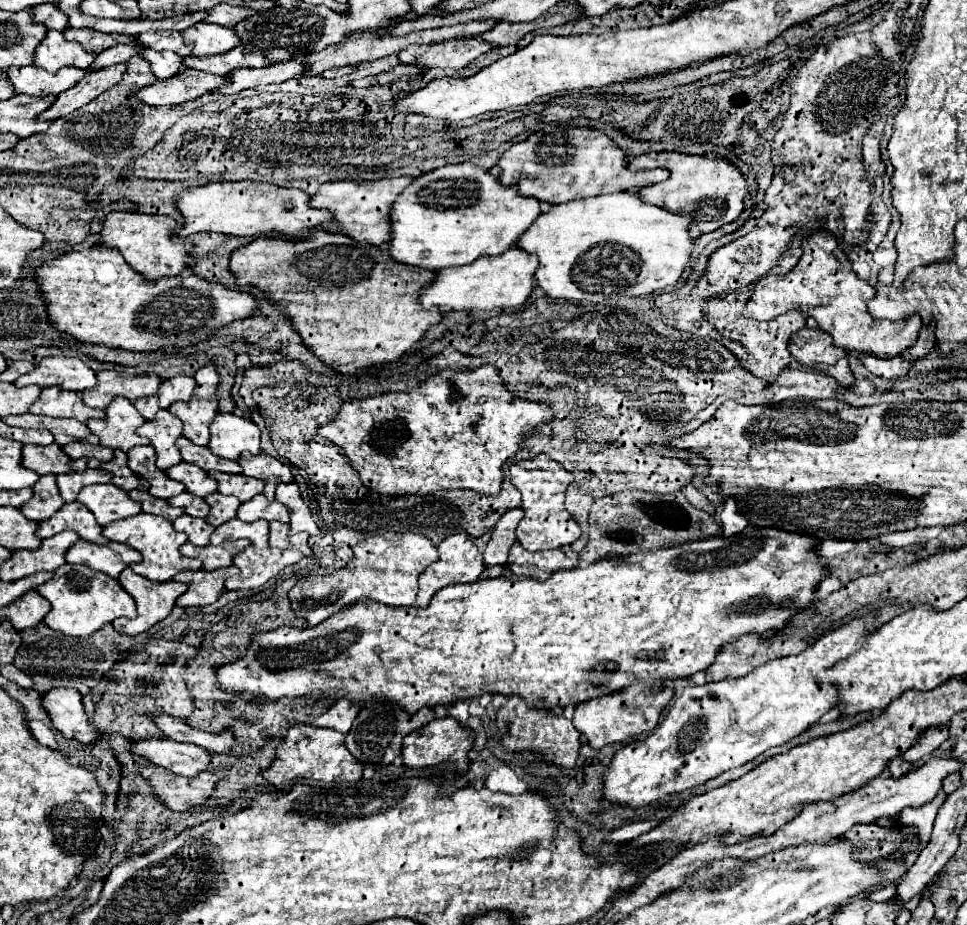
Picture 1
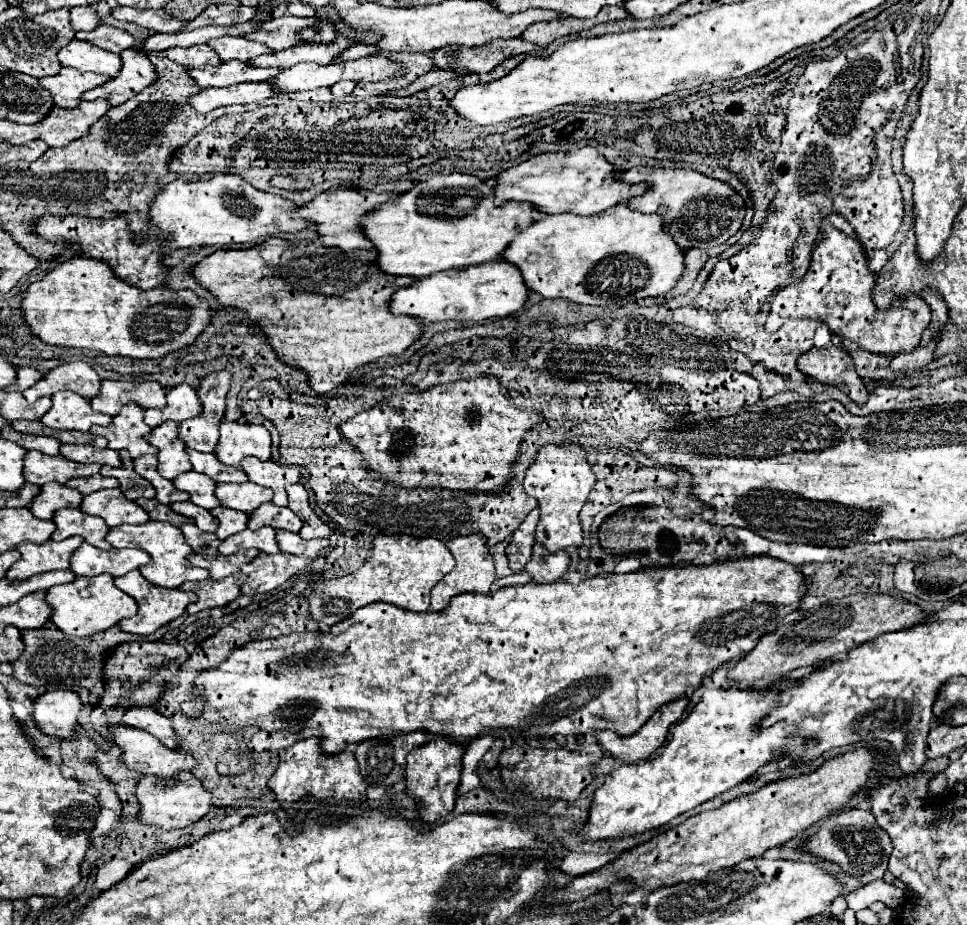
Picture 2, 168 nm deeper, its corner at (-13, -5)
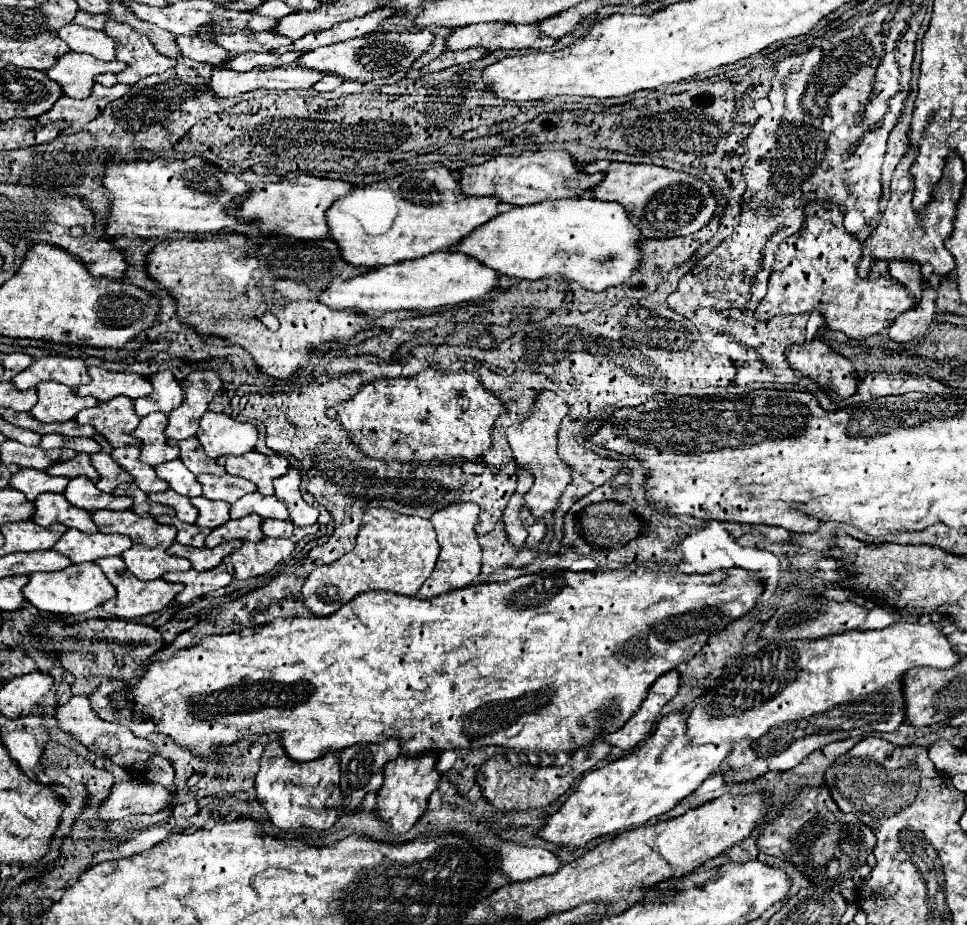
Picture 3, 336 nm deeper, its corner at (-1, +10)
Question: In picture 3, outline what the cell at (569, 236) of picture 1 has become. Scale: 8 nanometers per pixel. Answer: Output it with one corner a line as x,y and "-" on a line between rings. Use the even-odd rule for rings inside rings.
562,198
558,202
540,202
540,204
532,204
532,206
518,206
518,208
512,208
510,212
504,212
504,214
498,214
496,218
488,220
488,224
482,224
480,228
476,228
476,232
472,232
472,236
464,236
464,240
456,246
456,248
450,248
454,252
462,252
466,256
472,256
474,260
482,262
484,266
496,270
498,274
504,274
504,276
512,276
512,278
520,278
520,280
540,280
544,276
552,276
552,274
558,274
558,276
564,276
564,278
570,278
578,284
582,284
584,288
588,290
594,290
594,292
600,292
600,290
606,290
606,288
612,288
612,286
620,286
624,284
632,270
638,268
640,264
640,248
638,248
638,242
640,242
640,232
636,230
636,226
630,222
624,206
620,206
618,202
600,202
600,200
588,200
588,198

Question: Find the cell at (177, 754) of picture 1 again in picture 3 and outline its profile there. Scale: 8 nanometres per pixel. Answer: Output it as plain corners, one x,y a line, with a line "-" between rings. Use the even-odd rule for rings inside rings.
72,696
66,704
56,702
56,712
54,718
58,720
58,728
66,734
70,734
74,740
78,740
82,746
86,746
92,754
96,754
98,758
108,758
112,760
116,766
122,768
130,768
134,762
144,762
146,758
150,758
154,754
154,744
150,744
144,738
136,738
126,726
122,726
120,722
106,722
100,720
96,716
96,712
92,712
90,704
88,704
88,696

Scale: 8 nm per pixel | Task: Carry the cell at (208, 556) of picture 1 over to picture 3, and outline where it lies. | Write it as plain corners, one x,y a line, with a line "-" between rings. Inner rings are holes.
174,542
168,548
168,552
172,556
180,556
180,558
190,560
192,568
198,572
206,572
206,570
216,568
222,562
222,558
226,556
222,546
216,546
216,548
184,548
184,544
178,544
178,542

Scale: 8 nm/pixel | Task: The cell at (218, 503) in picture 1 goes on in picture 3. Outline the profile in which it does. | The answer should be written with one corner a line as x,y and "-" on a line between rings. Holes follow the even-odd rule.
204,496
190,500
198,510
198,526
206,526
210,530
218,528
220,524
226,524
230,520
230,506
226,502
214,502

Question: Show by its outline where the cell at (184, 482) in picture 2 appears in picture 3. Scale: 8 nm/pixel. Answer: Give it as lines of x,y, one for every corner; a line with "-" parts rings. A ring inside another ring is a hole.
172,460
172,462
164,462
160,466
154,468
156,476
164,482
168,482
168,486
180,494
180,496
200,496
202,488
200,484
196,484
196,476
192,472
188,472
188,468
180,462
180,460

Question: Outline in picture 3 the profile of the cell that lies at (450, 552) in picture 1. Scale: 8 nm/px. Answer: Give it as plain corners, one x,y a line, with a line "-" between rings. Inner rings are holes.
458,500
458,502
450,504
450,506
444,506
444,508
436,510
430,516
430,522
434,524
434,528
438,532
440,556
438,556
438,562
436,562
436,568
434,568
432,576
420,588
420,594
424,598
436,598
436,596
440,596
444,592
466,588
480,574
482,550
480,550
480,544
478,544
478,536
474,532
474,526
476,526
476,520
478,520
478,512
480,512
480,508
476,504

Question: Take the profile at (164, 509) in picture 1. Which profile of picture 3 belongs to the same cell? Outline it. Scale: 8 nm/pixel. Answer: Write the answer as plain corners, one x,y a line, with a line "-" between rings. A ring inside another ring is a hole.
120,484
112,494
116,494
116,496
130,496
130,498
134,500
132,510
134,510
138,516
150,516
150,518
158,518
158,516
162,516
162,514
172,516
172,508
166,508
164,504
150,502
148,496
146,496
136,484

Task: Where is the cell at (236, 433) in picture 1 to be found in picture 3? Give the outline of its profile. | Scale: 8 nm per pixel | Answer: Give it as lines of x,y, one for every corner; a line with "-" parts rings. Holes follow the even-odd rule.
206,412
200,420
196,436
204,452
216,460
220,456
242,456
254,450
258,430
252,424
236,422
226,414

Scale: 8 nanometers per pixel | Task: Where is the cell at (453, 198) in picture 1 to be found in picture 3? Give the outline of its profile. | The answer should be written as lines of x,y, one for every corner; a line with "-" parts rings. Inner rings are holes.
438,166
428,170
404,172
378,184
358,186
338,198
326,212
330,238
338,244
348,264
376,268
426,254
448,250
498,214
496,198
462,196
452,170

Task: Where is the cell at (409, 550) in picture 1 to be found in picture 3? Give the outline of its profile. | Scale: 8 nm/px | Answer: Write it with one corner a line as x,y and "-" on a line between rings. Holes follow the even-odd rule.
368,508
352,552
328,566
318,566
304,582
304,604
314,616
330,616
354,596
370,590
386,590
402,596
416,596
420,586
432,574
438,558
436,530
430,520
404,516
386,508

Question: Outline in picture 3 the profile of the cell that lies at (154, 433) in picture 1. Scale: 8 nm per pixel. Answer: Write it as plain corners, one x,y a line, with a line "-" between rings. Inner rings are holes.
162,412
148,414
140,420
138,428
134,430
134,436
142,442
140,446
140,462
148,466
158,466
162,462
170,462
178,458
178,448
166,444
164,428
168,424
168,416

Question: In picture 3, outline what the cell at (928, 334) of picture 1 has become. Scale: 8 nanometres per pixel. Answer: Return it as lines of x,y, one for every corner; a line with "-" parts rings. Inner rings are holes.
892,260
888,262
888,270
914,296
922,294
922,274
920,274
920,264
916,264
916,260

